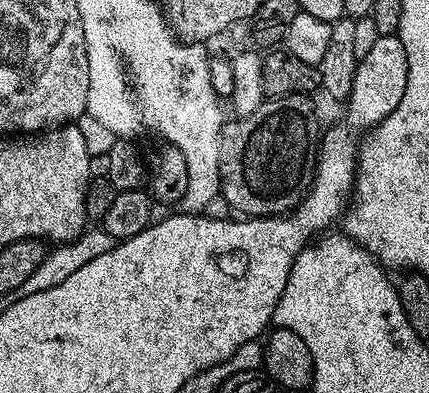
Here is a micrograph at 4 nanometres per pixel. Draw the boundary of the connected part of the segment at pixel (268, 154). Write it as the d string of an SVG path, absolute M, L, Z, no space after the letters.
M294 93L288 97L272 97L264 100L261 107L257 107L257 111L253 111L253 115L248 117L235 117L228 120L223 127L223 134L219 140L219 191L222 197L227 201L228 210L237 212L239 215L247 217L274 217L276 215L286 215L291 212L295 206L303 201L304 195L311 190L311 184L315 178L315 167L319 164L319 142L321 140L321 128L319 129L319 117L315 114L315 105L311 102L310 96Z

